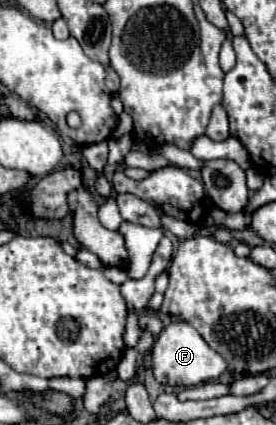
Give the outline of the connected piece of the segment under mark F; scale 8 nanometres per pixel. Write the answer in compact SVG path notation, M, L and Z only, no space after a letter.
M172 322L162 328L152 346L152 370L154 378L170 386L196 386L206 380L216 380L226 372L226 362L218 356L188 322Z

